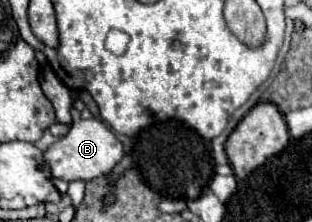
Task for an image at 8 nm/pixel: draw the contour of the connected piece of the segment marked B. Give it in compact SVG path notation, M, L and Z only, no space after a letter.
M74 106L70 112L72 116L70 132L66 136L62 136L58 142L54 142L44 152L44 160L50 162L50 166L52 166L52 176L62 178L66 182L72 182L72 180L90 182L94 178L106 176L120 162L120 150L124 150L120 140L114 136L114 132L104 122L100 122L96 118L82 120L80 112Z

